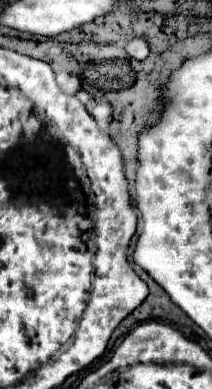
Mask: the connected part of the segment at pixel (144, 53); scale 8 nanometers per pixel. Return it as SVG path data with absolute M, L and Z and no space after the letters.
M132 39L128 45L126 45L126 51L132 59L136 61L144 61L148 57L148 45L144 39Z

